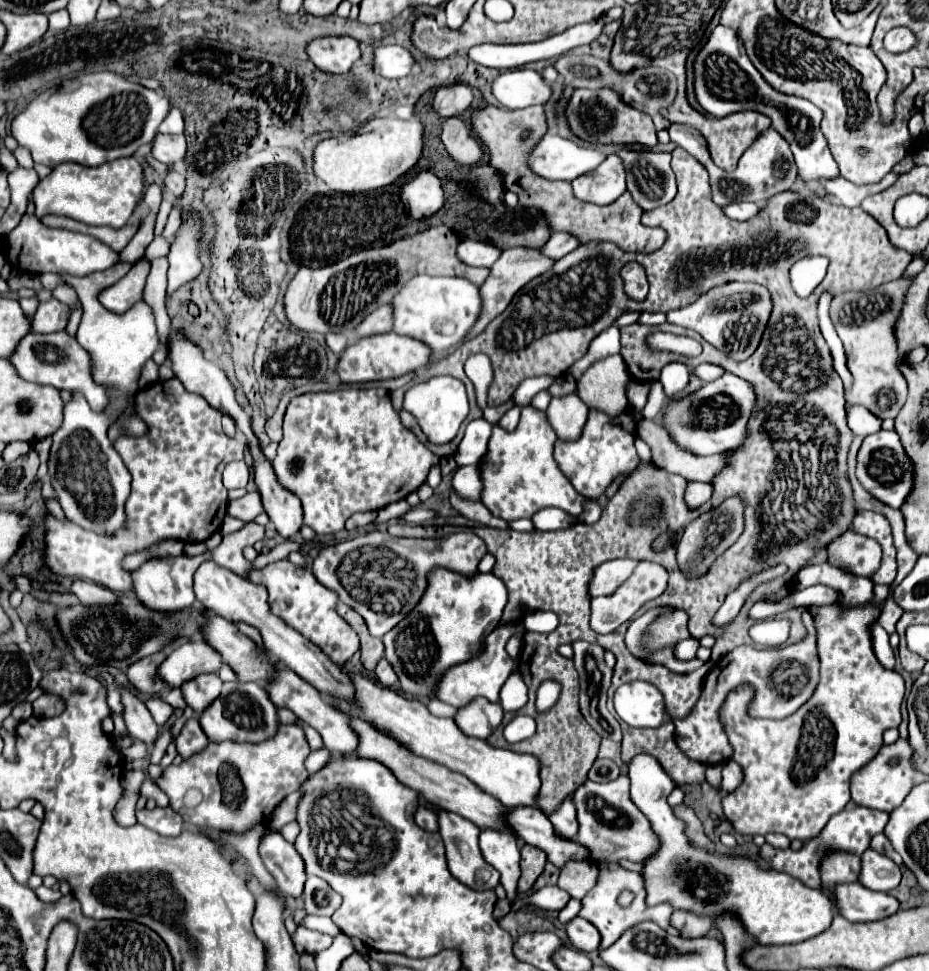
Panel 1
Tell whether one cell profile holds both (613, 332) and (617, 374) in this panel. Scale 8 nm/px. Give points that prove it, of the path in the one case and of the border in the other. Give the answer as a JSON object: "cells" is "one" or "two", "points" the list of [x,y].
{"cells":"two","points":[[577,382],[580,380],[580,377],[582,377],[582,375],[586,373],[586,371],[595,362],[604,360],[613,355],[621,355]]}

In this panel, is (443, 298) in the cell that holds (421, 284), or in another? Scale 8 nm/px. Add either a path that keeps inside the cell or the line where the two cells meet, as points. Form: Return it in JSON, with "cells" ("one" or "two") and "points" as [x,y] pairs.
{"cells":"one","points":[[432,291]]}

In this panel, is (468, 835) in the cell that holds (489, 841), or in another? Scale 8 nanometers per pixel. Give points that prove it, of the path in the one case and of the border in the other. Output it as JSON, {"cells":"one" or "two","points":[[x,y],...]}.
{"cells":"two","points":[[481,830],[479,846],[482,857],[486,860],[486,863],[489,863],[498,871],[500,876],[499,883]]}

